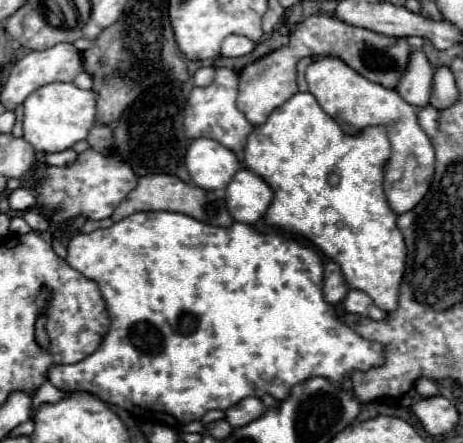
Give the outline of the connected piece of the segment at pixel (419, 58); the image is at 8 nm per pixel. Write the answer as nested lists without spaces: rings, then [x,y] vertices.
[[[413,51],[407,73],[403,73],[403,81],[399,81],[397,93],[413,107],[427,107],[433,87],[433,73],[435,69],[427,57],[421,51]]]

